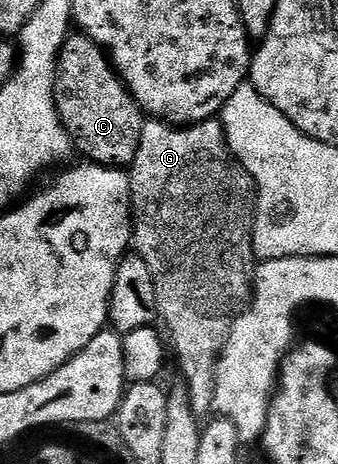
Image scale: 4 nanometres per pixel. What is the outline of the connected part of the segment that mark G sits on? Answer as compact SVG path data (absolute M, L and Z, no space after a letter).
M156 118L146 119L141 128L139 150L127 175L129 196L133 200L131 244L136 255L147 262L147 270L151 270L160 323L165 323L164 331L171 341L172 355L173 352L177 355L180 379L189 392L193 413L201 418L213 407L217 361L225 349L229 327L250 303L253 294L253 220L257 216L253 179L229 151L225 128L217 118L188 126L174 126Z

